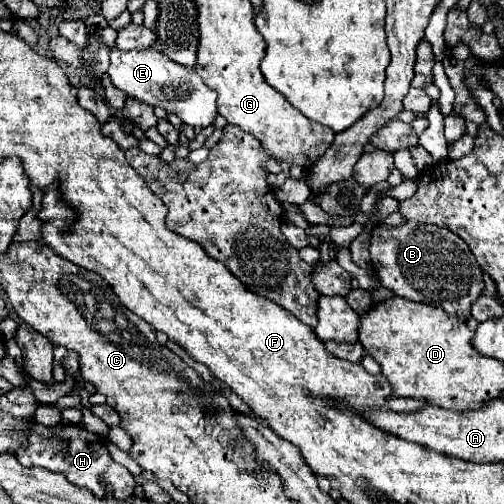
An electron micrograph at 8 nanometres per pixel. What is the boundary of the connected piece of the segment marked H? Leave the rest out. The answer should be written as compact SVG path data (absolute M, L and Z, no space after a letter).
M31 423L31 433L27 437L27 445L23 445L17 451L17 459L25 467L43 467L49 471L63 473L73 485L77 487L87 487L93 495L97 497L107 497L103 483L113 485L113 497L123 501L125 497L133 495L135 489L135 479L133 475L119 463L115 463L109 457L109 451L105 443L91 431L87 431L81 425L59 425L53 429L41 427L37 423Z

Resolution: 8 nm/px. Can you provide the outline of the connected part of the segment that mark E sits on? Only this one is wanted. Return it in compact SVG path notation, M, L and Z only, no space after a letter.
M153 49L147 51L111 51L111 65L109 65L109 77L115 87L125 91L129 97L149 103L151 107L161 107L167 113L177 115L185 125L191 127L209 127L213 125L217 117L217 93L209 89L201 77L195 73L195 69L187 69L183 65L177 65L167 55L157 53Z

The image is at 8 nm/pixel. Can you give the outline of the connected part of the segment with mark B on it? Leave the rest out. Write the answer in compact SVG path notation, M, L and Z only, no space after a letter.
M393 213L371 231L369 253L381 285L395 295L443 307L463 321L471 319L471 305L483 293L485 285L477 259L459 235L429 223L405 221L401 213Z

